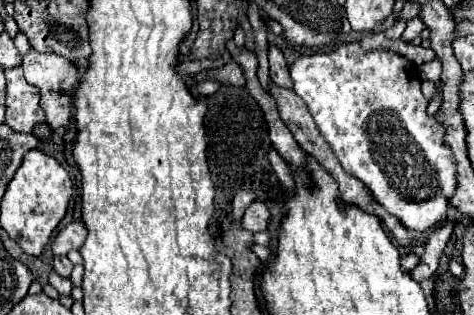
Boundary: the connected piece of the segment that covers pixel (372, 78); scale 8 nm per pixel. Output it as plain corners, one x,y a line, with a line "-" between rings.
357,42
339,46
329,54
303,56
291,64
293,90
307,104
315,124
333,148
345,172
363,180
377,202
397,216
409,230
431,230
445,220
449,198
457,188
457,162
445,146
445,126
437,114
429,116
429,100
421,92
419,70
413,62
391,50
363,52

